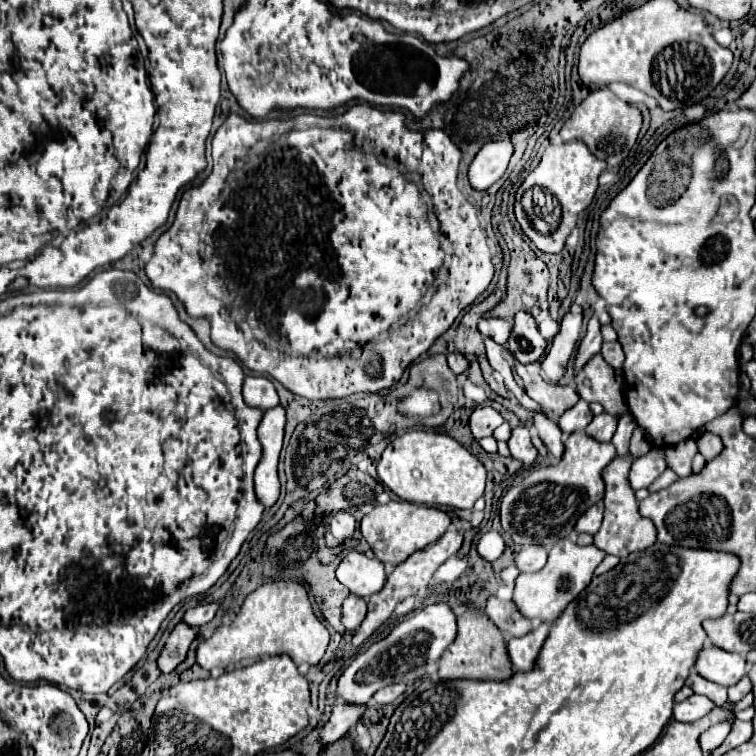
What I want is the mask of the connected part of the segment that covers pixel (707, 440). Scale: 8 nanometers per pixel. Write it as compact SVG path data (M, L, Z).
M703 435L697 441L697 445L699 445L699 453L703 453L703 457L707 461L711 461L713 457L717 457L721 453L721 449L723 449L723 443L721 443L719 435Z

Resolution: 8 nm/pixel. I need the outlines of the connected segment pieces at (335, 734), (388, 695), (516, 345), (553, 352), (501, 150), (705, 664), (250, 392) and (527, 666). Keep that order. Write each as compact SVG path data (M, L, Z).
M337 701L337 705L333 707L333 715L331 715L329 723L321 731L321 741L333 743L339 737L343 737L363 717L365 709L367 709L367 705L353 705L353 703Z
M397 683L397 685L389 685L381 691L377 691L377 695L373 695L373 699L379 703L379 705L385 705L385 703L393 703L401 693L405 691L405 685Z
M525 311L517 313L515 325L509 337L509 349L513 357L523 365L535 363L543 357L545 347L547 347L547 341L541 337L535 319Z
M569 311L561 321L561 329L553 339L549 353L541 361L541 369L545 371L545 377L549 383L557 383L565 375L569 359L575 351L579 333L581 333L581 313Z
M489 141L481 151L475 155L469 167L469 181L473 189L483 191L489 189L507 169L509 159L513 155L511 141Z
M707 645L699 653L695 669L701 677L717 685L731 687L737 681L741 681L741 677L745 675L745 657L721 651L719 647L713 647L713 645Z
M251 375L245 379L243 399L249 407L257 407L261 411L267 411L279 405L279 397L273 383L267 377L259 377L259 375Z
M541 623L539 627L535 627L531 633L527 633L525 637L519 639L509 639L507 647L509 647L509 657L513 663L515 671L531 671L535 665L535 659L545 643L549 635L549 623Z

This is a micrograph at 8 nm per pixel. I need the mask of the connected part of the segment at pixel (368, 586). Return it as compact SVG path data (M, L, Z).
M351 551L339 563L335 577L343 583L353 595L369 599L373 593L379 593L385 583L383 563L377 559L367 559L359 551Z

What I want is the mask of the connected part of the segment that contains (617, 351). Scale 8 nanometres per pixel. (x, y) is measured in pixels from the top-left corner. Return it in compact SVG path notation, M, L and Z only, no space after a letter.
M619 341L603 343L601 355L603 355L603 359L605 359L613 369L621 369L621 367L623 367L625 355L623 355L623 349L621 349L621 343L619 343Z

